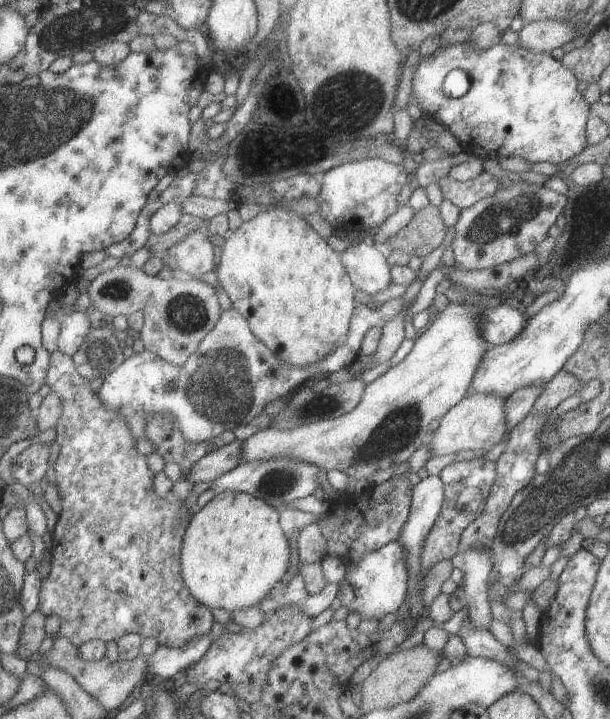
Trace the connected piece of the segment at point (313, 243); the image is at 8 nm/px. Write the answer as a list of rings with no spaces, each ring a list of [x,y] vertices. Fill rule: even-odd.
[[[280,204],[245,220],[219,251],[216,274],[219,285],[231,298],[233,308],[248,318],[257,338],[287,362],[298,367],[314,365],[348,341],[358,288],[345,268],[341,252],[325,242],[296,211],[295,205]]]

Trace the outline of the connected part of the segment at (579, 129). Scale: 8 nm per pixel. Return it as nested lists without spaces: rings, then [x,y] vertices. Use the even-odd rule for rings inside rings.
[[[468,40],[453,44],[441,50],[437,56],[432,53],[420,58],[417,69],[408,76],[411,79],[411,96],[415,97],[421,112],[438,120],[459,142],[467,155],[484,159],[498,156],[516,156],[532,162],[549,162],[561,168],[587,145],[585,127],[590,114],[589,105],[577,92],[576,76],[554,60],[550,53],[538,53],[502,42],[486,49],[475,49]],[[450,70],[463,70],[469,76],[469,88],[463,96],[448,97],[443,90],[443,78]]]

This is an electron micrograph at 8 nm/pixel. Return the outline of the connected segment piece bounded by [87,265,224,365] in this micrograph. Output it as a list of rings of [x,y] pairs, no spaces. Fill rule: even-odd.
[[[117,265],[103,271],[90,282],[87,292],[91,309],[102,310],[110,317],[144,312],[146,318],[140,335],[145,350],[153,351],[174,365],[184,365],[198,351],[200,343],[216,328],[224,312],[213,286],[199,279],[177,274],[164,280],[149,274],[144,268],[129,265]]]

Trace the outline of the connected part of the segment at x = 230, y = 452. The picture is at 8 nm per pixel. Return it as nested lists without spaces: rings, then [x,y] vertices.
[[[235,439],[231,444],[204,456],[189,472],[184,485],[217,480],[244,462],[244,440]]]

